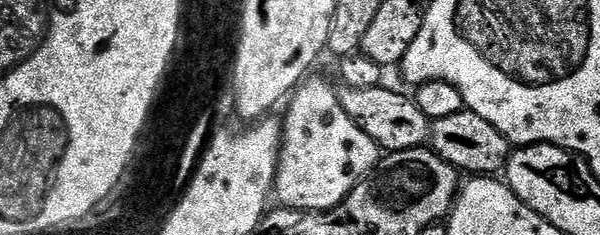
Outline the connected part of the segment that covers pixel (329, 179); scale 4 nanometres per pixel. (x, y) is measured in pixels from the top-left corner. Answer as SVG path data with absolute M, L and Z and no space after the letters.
M307 79L293 93L289 104L290 113L284 116L284 139L278 154L273 195L276 200L278 196L277 203L283 208L327 212L340 206L354 187L378 167L379 146L348 118L339 89L334 89L326 80Z

